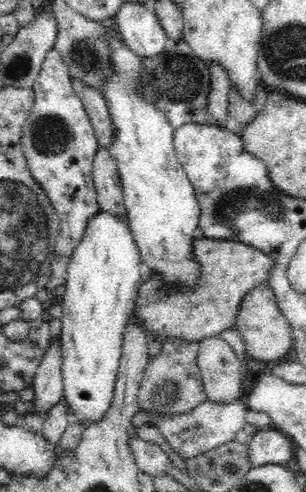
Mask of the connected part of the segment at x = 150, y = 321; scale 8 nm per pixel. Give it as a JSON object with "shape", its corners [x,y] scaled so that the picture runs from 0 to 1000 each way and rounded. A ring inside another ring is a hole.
{"shape":[[[654,478],[627,490],[627,516],[637,537],[650,537],[650,563],[631,575],[637,587],[614,587],[611,581],[592,581],[592,587],[582,587],[578,581],[552,583],[546,577],[533,577],[539,563],[529,567],[529,559],[500,553],[448,581],[425,644],[441,642],[461,654],[487,689],[520,691],[526,697],[539,691],[605,691],[618,699],[634,695],[650,699],[676,685],[719,683],[765,667],[794,604],[830,583],[859,575],[873,577],[873,563],[886,555],[895,528],[840,504],[781,494],[778,488],[676,486]]]}

